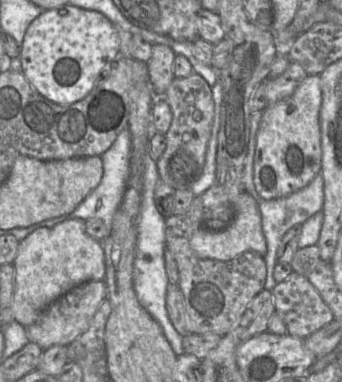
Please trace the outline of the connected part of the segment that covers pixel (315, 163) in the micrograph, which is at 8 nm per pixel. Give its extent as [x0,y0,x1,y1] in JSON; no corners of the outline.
[253,75,321,199]

